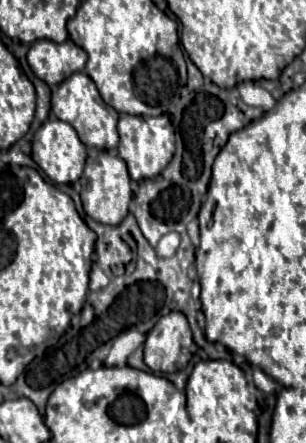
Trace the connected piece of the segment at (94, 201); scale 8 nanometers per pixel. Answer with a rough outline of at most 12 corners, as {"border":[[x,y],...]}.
{"border":[[88,157],[80,197],[92,219],[118,225],[132,199],[126,163]]}

